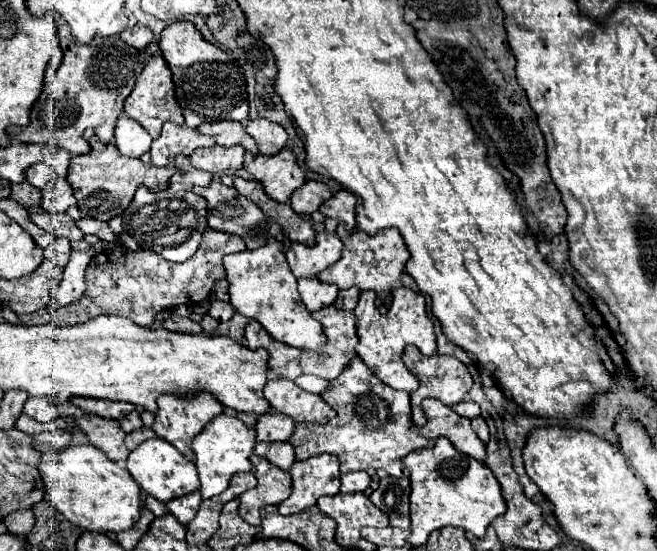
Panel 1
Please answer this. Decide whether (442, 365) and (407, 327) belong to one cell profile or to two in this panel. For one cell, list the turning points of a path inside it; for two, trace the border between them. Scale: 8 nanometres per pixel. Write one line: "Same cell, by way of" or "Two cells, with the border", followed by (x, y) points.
Two cells, with the border (420, 382), (416, 373), (413, 373), (403, 361), (402, 356), (405, 347), (413, 344), (420, 349), (423, 355), (431, 356), (438, 354)

